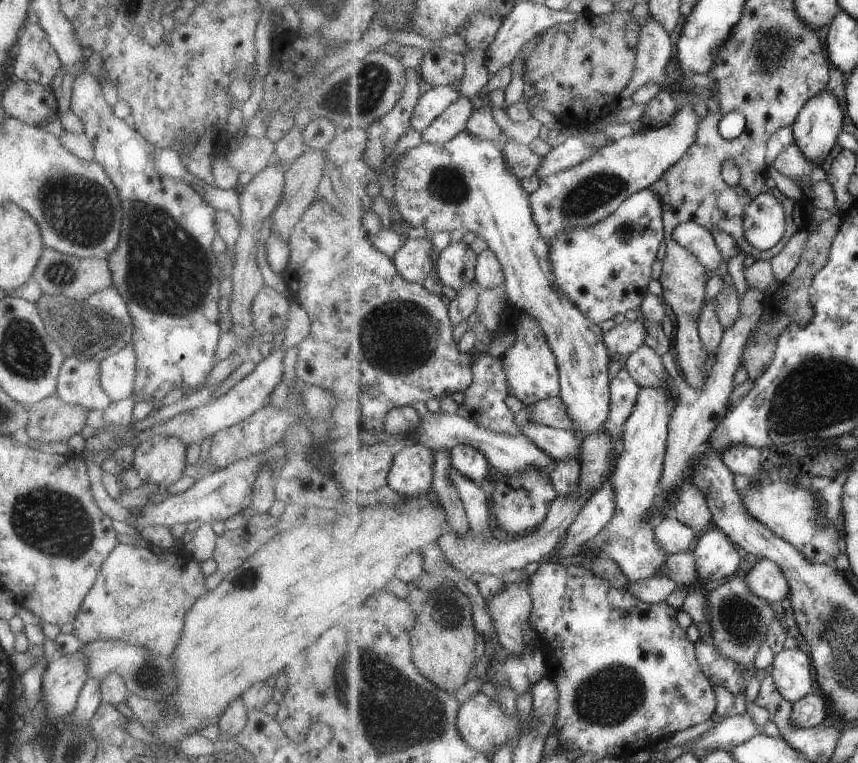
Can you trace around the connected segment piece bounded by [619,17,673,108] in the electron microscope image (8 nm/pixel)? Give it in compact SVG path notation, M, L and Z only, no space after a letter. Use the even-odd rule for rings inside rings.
M649 17L640 34L636 70L632 81L623 92L619 107L631 108L635 102L633 94L647 82L659 83L661 90L669 86L671 78L667 74L667 66L671 62L671 56L673 56L671 33L655 17Z

